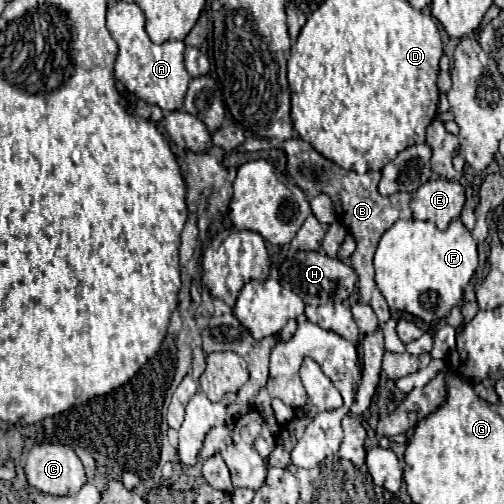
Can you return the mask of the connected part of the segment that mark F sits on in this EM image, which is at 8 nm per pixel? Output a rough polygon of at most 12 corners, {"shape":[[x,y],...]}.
{"shape":[[396,220],[376,284],[392,310],[448,316],[478,268],[472,232]]}

